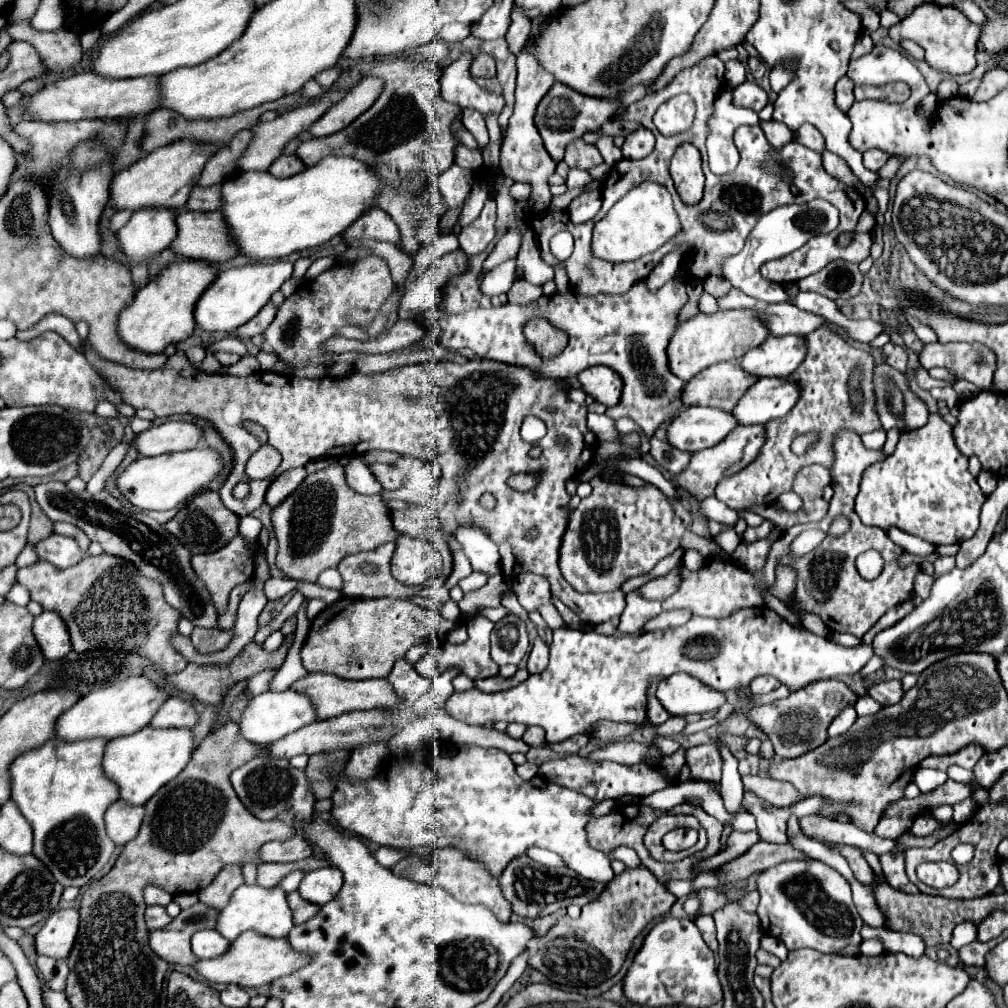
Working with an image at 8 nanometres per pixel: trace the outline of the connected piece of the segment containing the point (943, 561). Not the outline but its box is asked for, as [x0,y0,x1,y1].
[934,556,956,576]

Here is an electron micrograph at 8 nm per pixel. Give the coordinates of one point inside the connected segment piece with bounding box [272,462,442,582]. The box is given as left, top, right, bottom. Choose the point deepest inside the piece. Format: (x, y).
(324, 520)

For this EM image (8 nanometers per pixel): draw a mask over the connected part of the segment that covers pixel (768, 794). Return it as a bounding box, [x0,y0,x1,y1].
[742,776,804,806]

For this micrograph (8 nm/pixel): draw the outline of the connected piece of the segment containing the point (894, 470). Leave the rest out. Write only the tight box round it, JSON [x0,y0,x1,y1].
[854,350,986,546]

